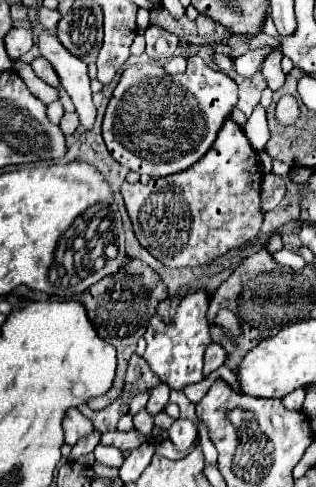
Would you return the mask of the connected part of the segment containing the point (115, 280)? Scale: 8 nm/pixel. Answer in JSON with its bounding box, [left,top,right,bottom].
[77,257,169,409]

